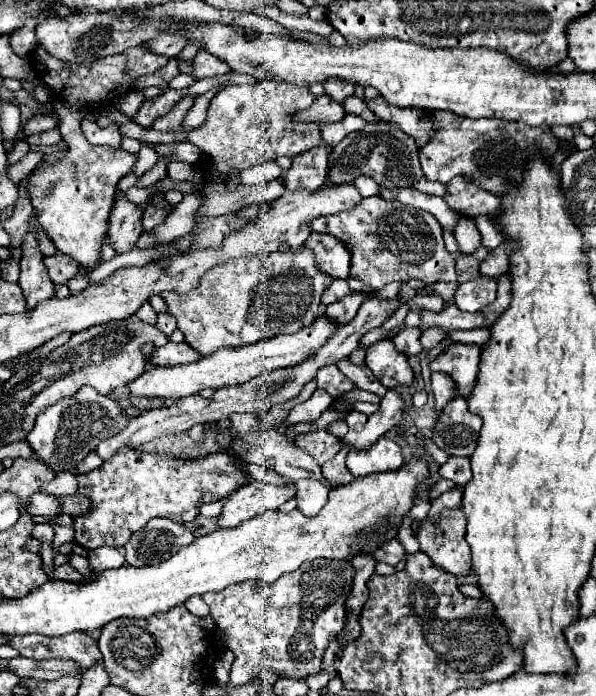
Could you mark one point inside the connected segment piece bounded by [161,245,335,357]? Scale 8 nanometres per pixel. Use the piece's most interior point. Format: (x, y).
(235, 302)

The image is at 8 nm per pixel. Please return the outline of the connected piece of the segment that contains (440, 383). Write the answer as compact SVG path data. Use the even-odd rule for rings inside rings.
M433 373L431 375L431 387L433 387L433 395L435 395L435 411L437 415L441 415L443 407L453 399L457 397L457 385L455 381L445 375L445 373Z

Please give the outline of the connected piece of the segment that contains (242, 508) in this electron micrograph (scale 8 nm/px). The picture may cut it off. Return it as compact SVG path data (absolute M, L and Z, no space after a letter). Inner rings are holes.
M251 481L225 499L223 511L217 517L217 527L219 529L239 527L241 523L261 515L263 511L279 509L279 505L283 505L291 497L295 497L293 483L277 487L263 481Z

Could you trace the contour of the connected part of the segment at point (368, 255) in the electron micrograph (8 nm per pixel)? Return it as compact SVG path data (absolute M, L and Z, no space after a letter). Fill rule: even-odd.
M373 195L363 199L353 211L313 219L311 229L337 235L349 245L353 251L351 277L361 279L369 289L381 289L389 281L407 279L419 279L423 283L453 281L455 257L445 249L443 227L423 209Z

